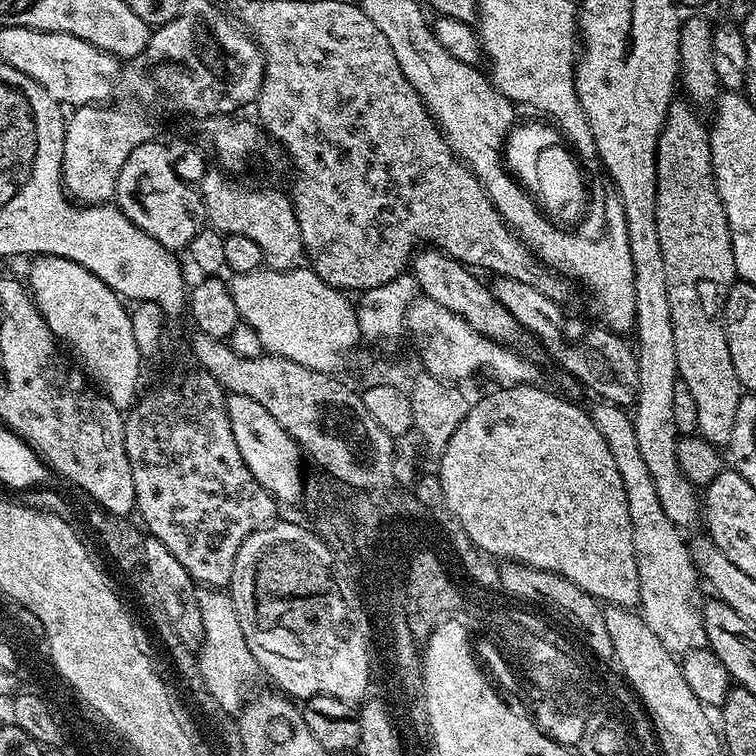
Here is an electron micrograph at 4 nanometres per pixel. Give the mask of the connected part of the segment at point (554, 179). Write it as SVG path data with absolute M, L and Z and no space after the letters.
M521 121L513 127L505 137L505 163L552 223L572 226L579 220L586 206L586 190L577 157L567 146L560 130L547 121L541 121Z

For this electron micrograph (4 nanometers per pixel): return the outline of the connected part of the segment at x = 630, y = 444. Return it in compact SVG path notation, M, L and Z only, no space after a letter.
M613 402L604 403L606 404L591 409L590 415L600 433L606 438L610 454L614 454L614 466L618 466L618 474L622 474L622 486L626 490L634 554L638 566L638 615L644 619L646 626L650 626L650 630L654 630L658 642L662 642L662 646L666 646L668 652L683 654L707 648L706 626L695 596L698 573L692 563L689 545L680 537L683 536L681 529L677 528L674 522L670 522L670 518L666 518L662 502L658 502L654 478L650 478L650 469L638 450L638 438L634 438L631 415Z

